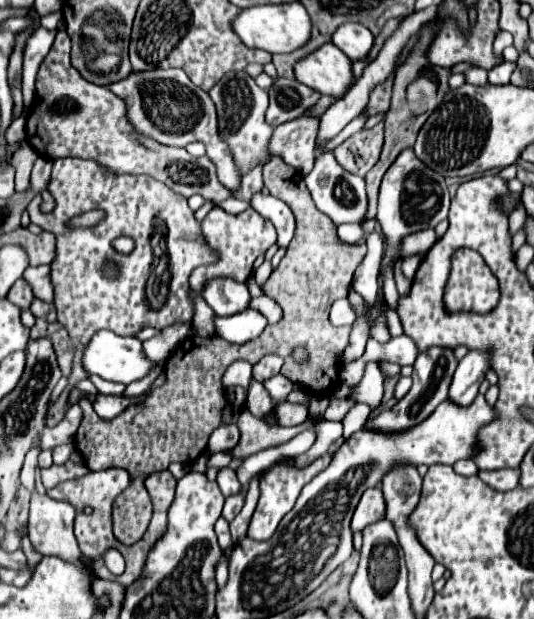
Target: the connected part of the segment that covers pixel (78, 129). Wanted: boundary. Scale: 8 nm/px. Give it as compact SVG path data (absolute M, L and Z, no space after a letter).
M64 31L56 33L54 45L38 69L36 103L28 115L26 141L42 157L92 159L114 175L144 173L166 183L184 197L192 195L192 183L210 183L208 195L214 201L224 201L230 197L222 195L222 185L208 157L192 157L182 147L168 147L138 133L128 121L126 105L118 95L114 95L108 87L98 87L82 79L82 75L70 65L70 37Z

